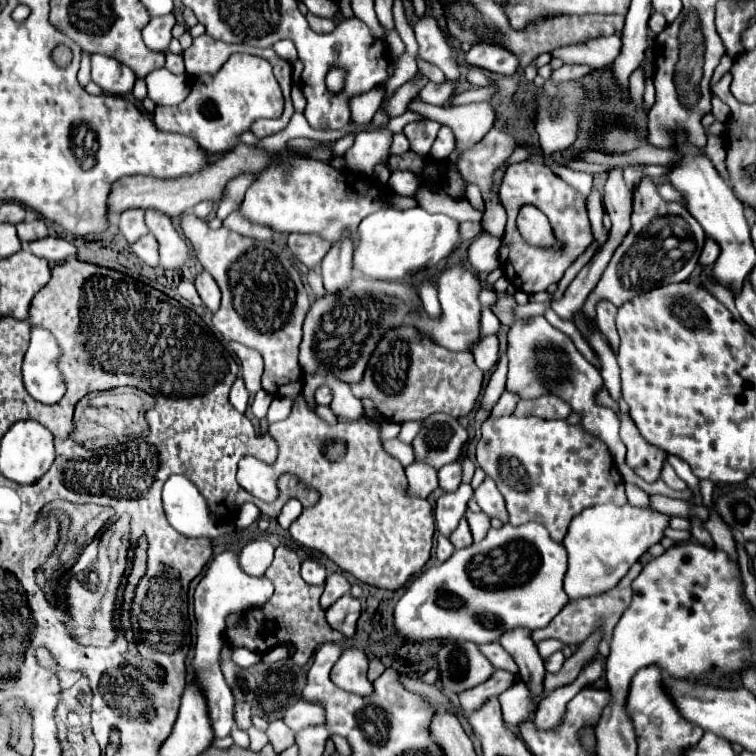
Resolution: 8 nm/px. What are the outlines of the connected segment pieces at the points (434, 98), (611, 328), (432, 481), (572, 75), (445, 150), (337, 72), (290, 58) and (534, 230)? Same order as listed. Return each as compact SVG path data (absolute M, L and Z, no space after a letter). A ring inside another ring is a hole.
M453 82L433 84L433 90L423 90L421 98L423 98L423 102L433 104L433 106L445 106L453 96L453 88L455 88Z
M599 300L597 304L597 326L599 330L603 332L603 336L607 338L607 342L613 346L613 350L617 350L619 346L619 336L617 336L617 330L615 330L615 316L617 316L617 306L611 304L609 300Z
M413 462L405 468L409 486L407 486L407 496L419 496L427 498L439 484L437 484L437 470L433 466Z
M563 64L559 70L553 70L551 82L561 84L561 82L567 82L567 80L577 80L577 78L583 78L589 70L591 68L583 66L583 64Z
M443 126L443 130L439 130L437 140L431 146L429 158L435 160L435 162L441 162L441 160L445 160L453 152L453 148L455 148L455 136L453 136L451 128Z
M331 66L331 70L329 70L327 76L325 76L325 84L327 84L329 92L339 94L339 92L343 90L343 86L345 86L345 78L347 78L347 76L344 69Z
M279 40L275 46L273 46L273 50L283 58L283 60L287 60L287 62L295 62L297 60L297 48L295 48L295 44L291 42L291 40Z
M524 205L517 217L518 230L529 244L539 244L541 248L561 248L555 240L547 217L535 206Z

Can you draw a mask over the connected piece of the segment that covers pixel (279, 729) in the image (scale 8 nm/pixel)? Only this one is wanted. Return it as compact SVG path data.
M275 720L269 724L269 728L265 730L269 744L273 746L275 752L281 752L283 748L289 748L295 742L295 732L289 730L281 720Z

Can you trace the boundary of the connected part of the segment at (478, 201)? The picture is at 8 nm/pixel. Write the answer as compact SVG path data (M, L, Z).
M467 184L467 190L465 190L467 194L465 194L465 198L475 206L475 208L479 208L479 210L483 210L483 196L481 196L481 192L479 192L479 186L475 186L475 184Z

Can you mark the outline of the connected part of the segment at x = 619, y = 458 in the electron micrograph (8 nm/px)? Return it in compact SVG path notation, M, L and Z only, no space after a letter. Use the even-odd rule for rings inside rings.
M543 316L515 320L509 336L507 336L507 358L509 358L509 374L507 374L507 392L515 392L519 400L535 400L535 396L559 396L571 404L571 410L581 416L579 426L591 436L599 436L611 448L611 456L615 464L623 464L625 460L625 444L619 438L619 418L617 414L599 404L597 394L601 392L603 378L599 370L575 348L573 340L553 328Z

